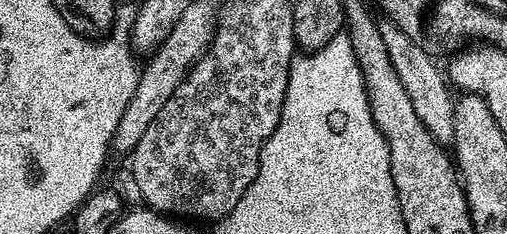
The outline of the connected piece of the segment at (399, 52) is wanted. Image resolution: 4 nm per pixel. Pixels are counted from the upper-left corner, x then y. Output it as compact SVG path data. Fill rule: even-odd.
M388 19L378 20L379 35L383 35L383 43L387 47L387 55L391 55L391 65L399 75L403 87L407 87L407 95L411 95L411 103L415 106L415 115L423 119L423 127L439 142L452 142L455 135L455 104L454 90L447 80L446 74L436 65L434 54L430 53L420 41L411 39L404 31Z

